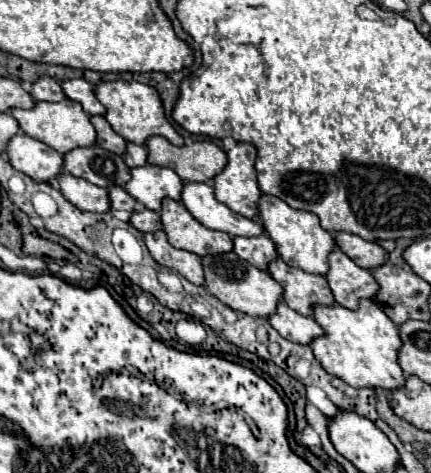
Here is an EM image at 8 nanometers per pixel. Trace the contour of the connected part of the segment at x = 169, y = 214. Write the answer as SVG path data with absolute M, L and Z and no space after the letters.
M174 199L162 201L160 217L162 217L164 231L168 235L168 241L176 249L184 249L202 257L232 251L232 237L228 233L214 231L214 229L200 225L188 213L188 209Z

